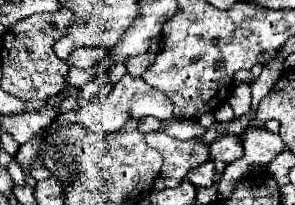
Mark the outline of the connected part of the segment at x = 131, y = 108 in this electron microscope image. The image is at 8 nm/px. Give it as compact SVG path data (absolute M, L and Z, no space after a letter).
M125 75L113 87L111 97L103 105L101 105L101 101L93 101L93 103L81 101L81 109L77 113L59 115L57 121L59 121L59 125L75 121L75 123L81 123L93 131L117 131L125 125L127 119L143 119L143 117L157 117L161 121L169 121L173 117L173 103L169 101L169 97L165 97L165 93L161 93L161 89L153 89L141 77Z

